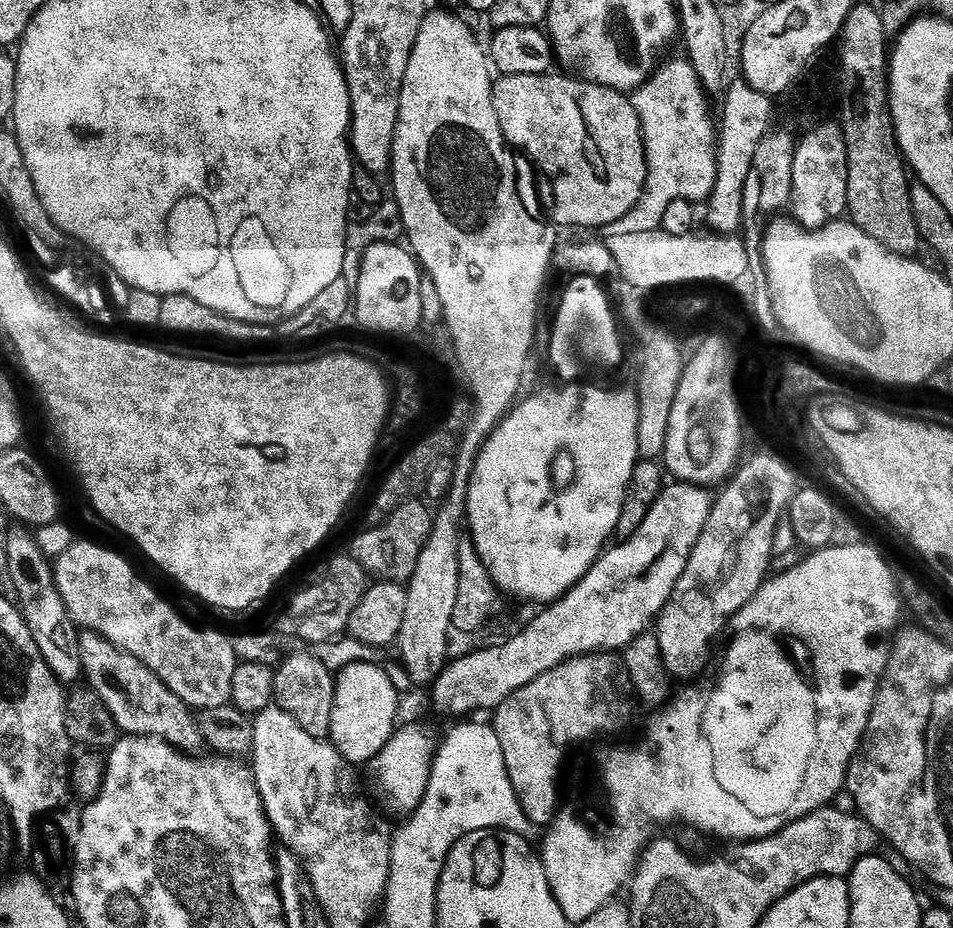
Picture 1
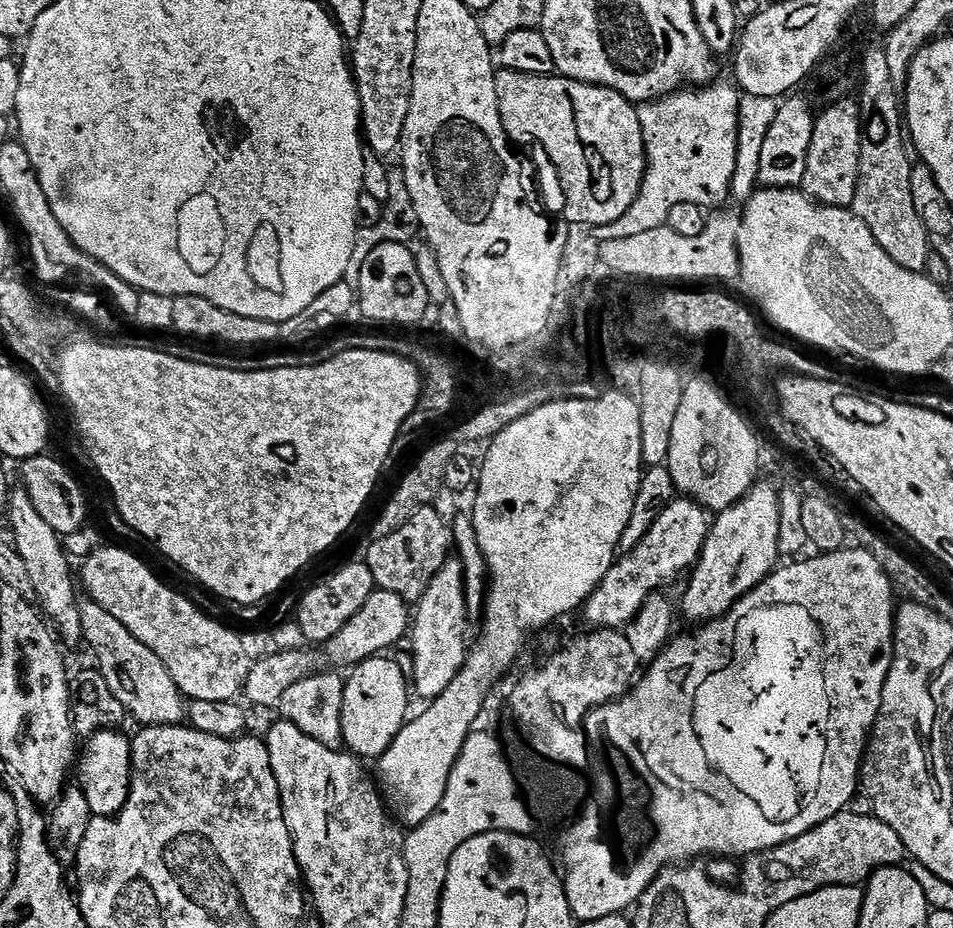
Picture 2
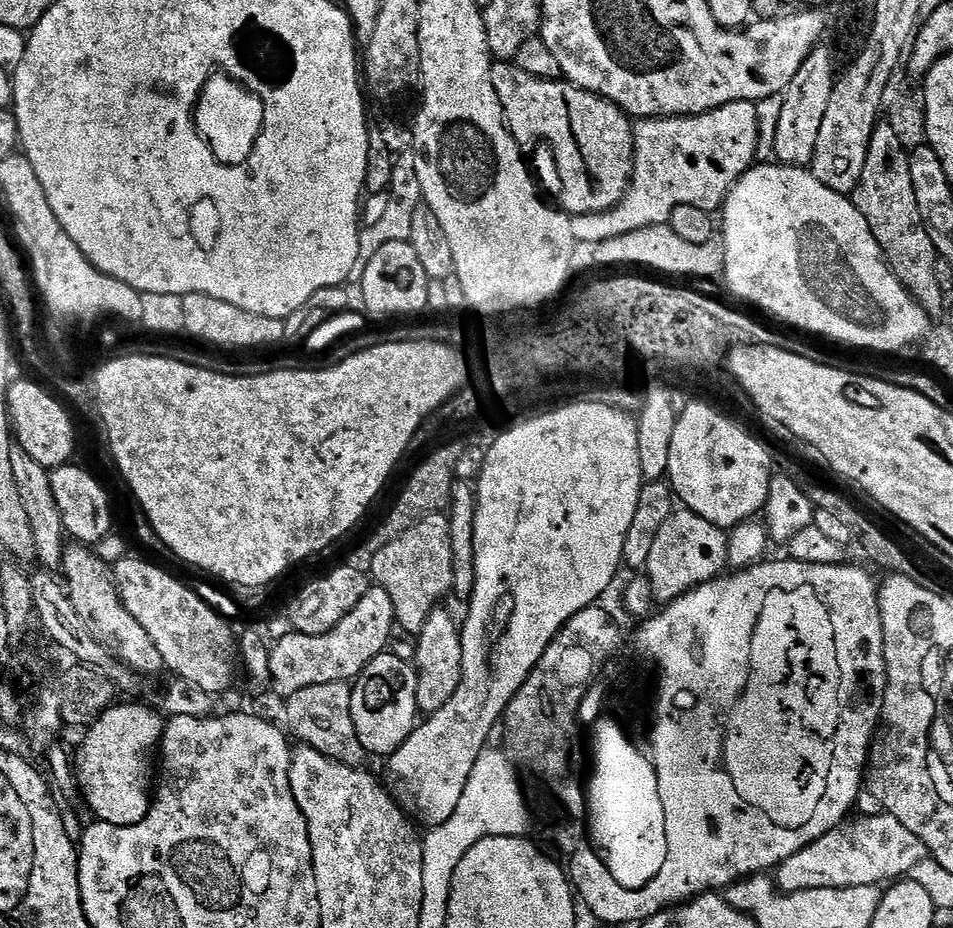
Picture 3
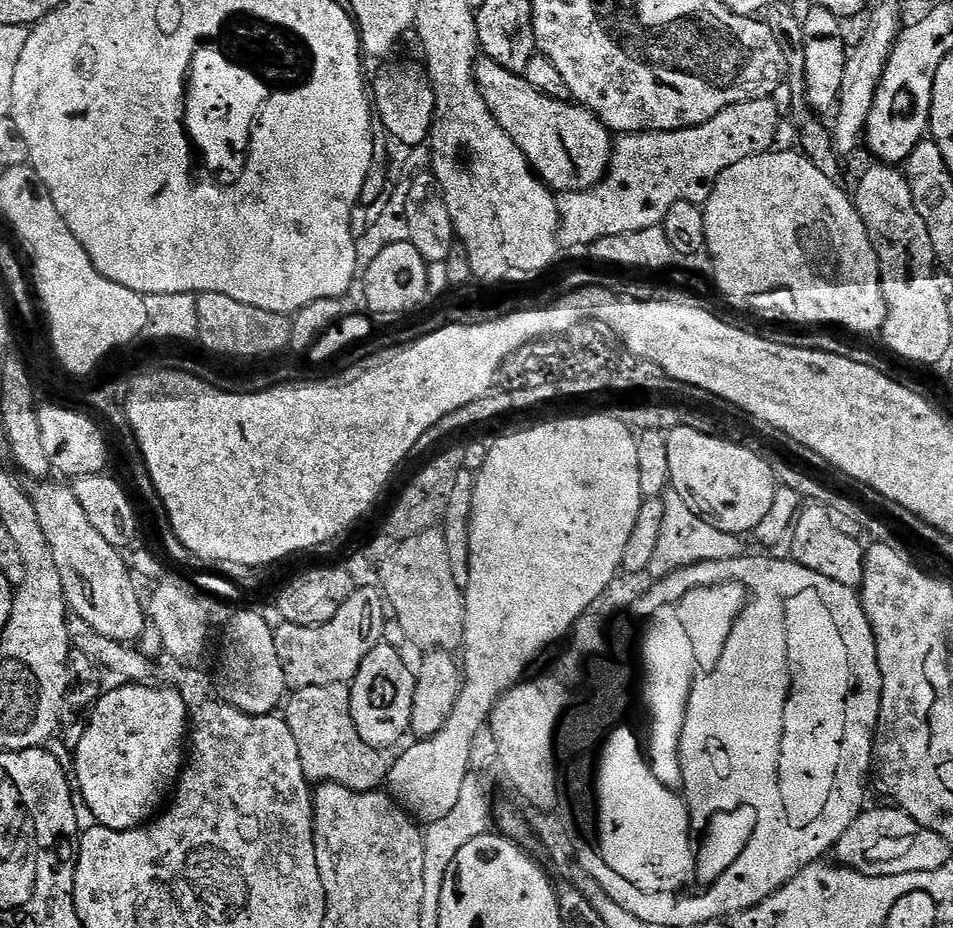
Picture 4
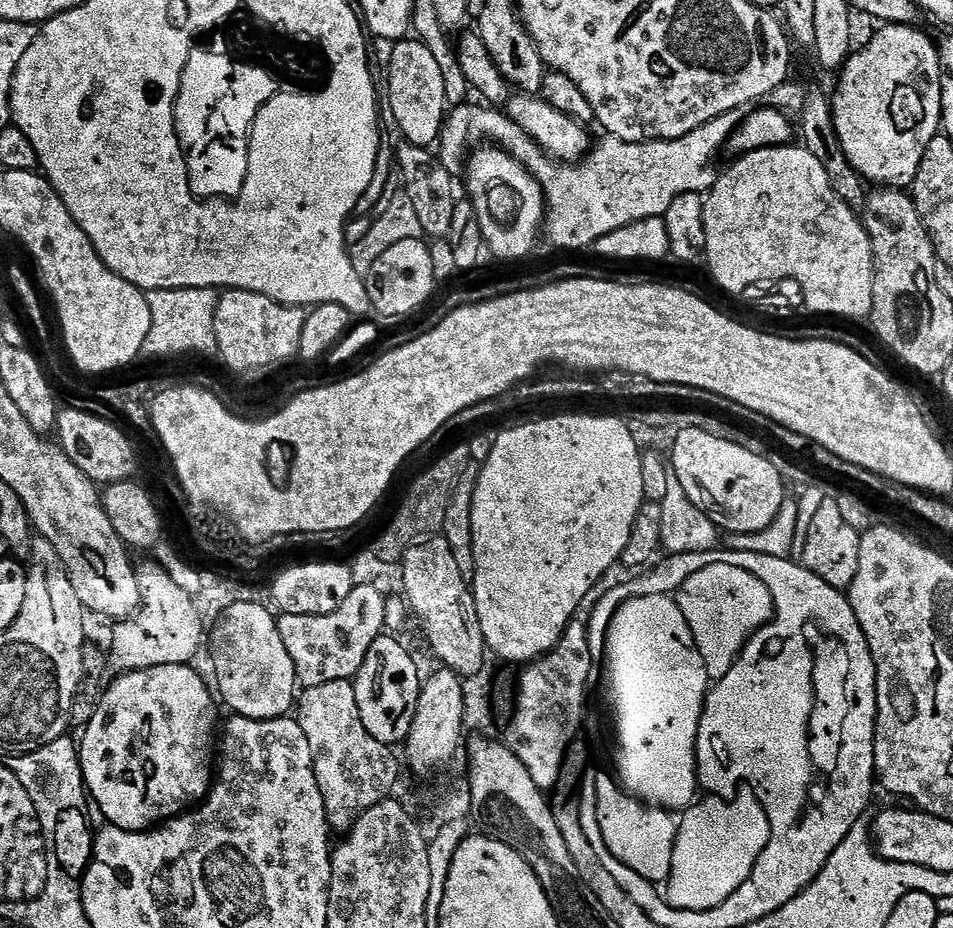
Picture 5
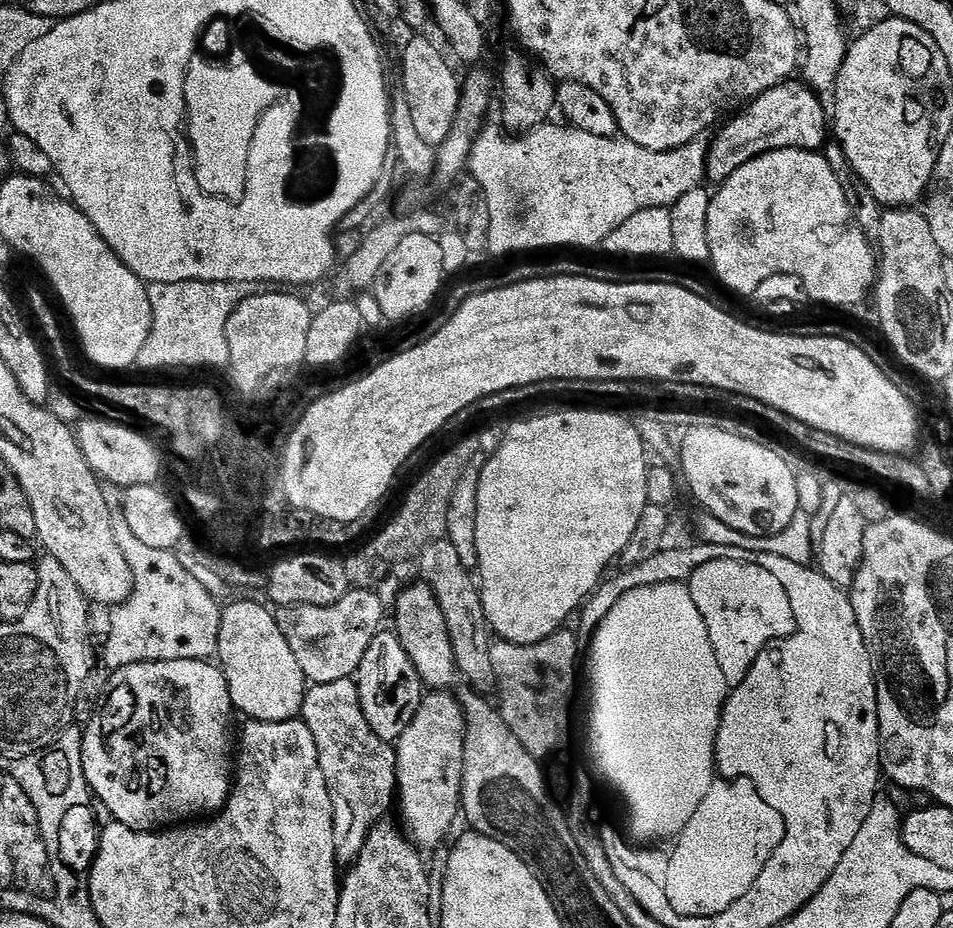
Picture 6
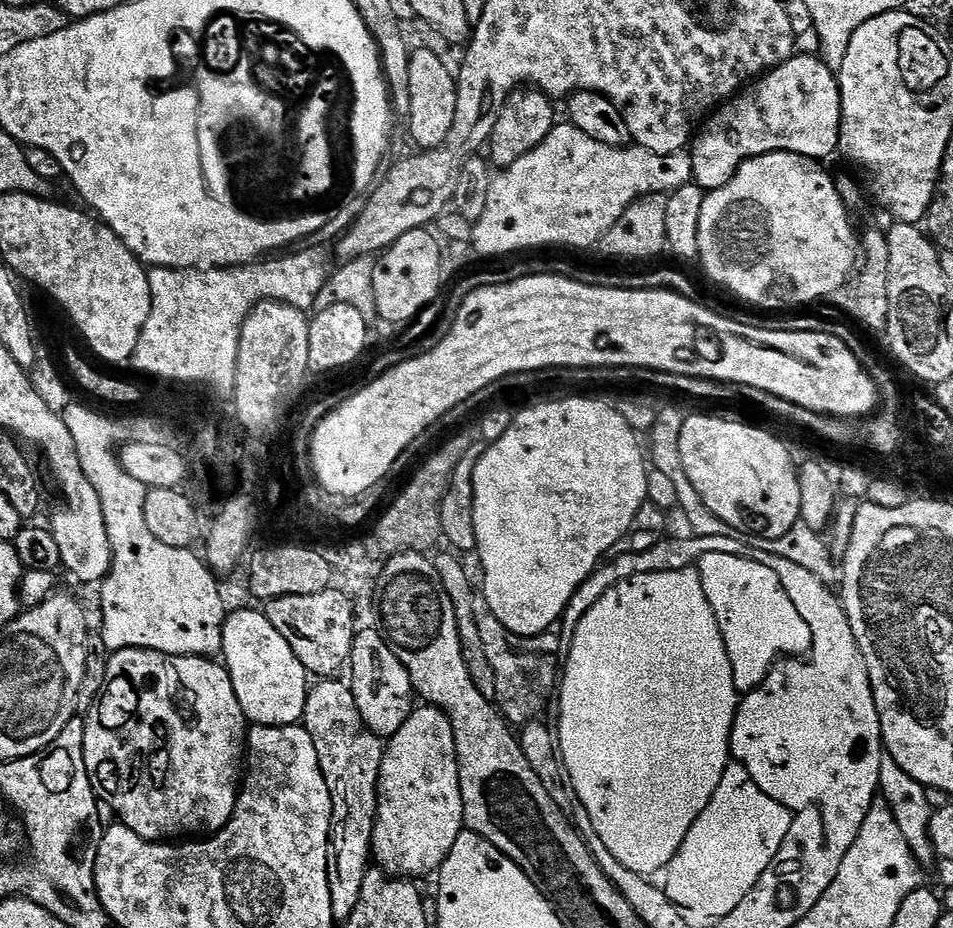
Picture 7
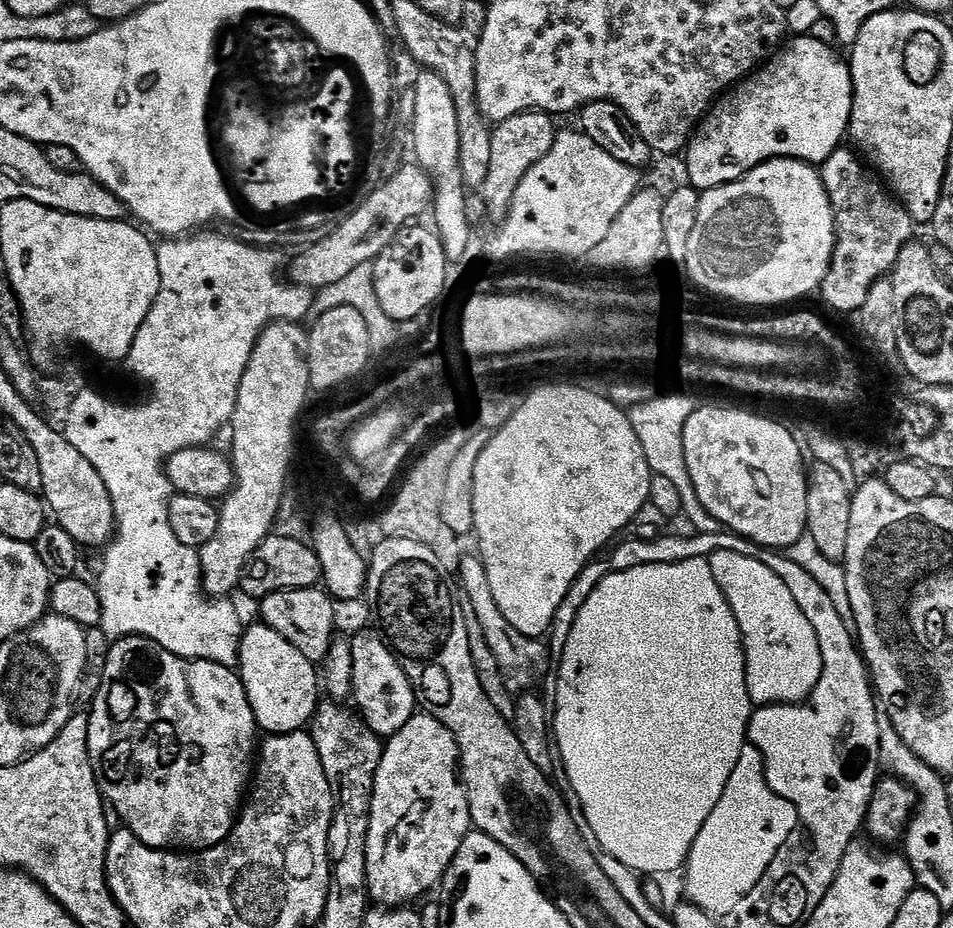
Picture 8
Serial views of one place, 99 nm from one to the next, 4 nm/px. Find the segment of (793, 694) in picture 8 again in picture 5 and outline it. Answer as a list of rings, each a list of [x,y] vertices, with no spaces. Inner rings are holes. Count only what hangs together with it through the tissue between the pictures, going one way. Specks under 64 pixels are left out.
[[[726,562],[706,566],[698,574],[692,574],[679,590],[678,603],[712,682],[726,678],[753,633],[775,615],[771,587],[752,571]]]

